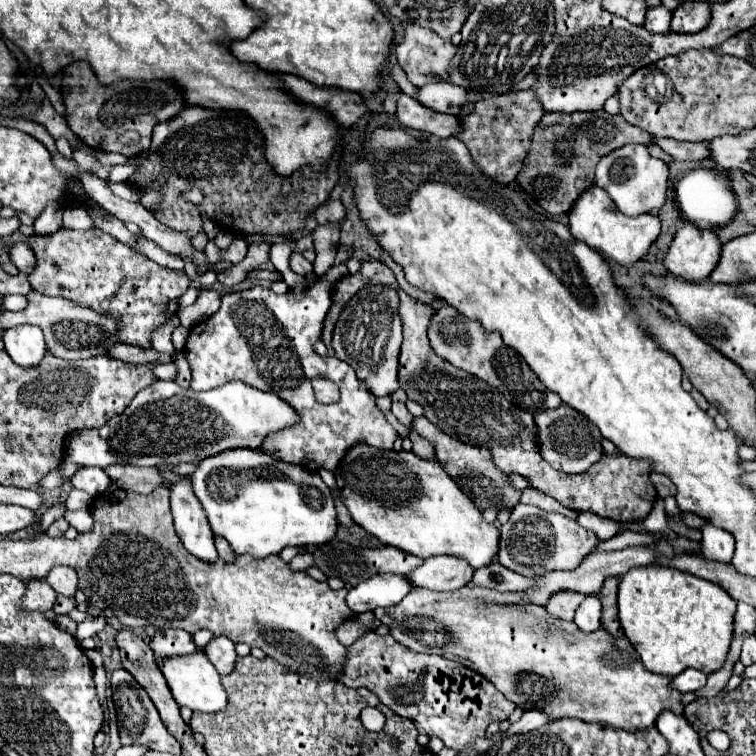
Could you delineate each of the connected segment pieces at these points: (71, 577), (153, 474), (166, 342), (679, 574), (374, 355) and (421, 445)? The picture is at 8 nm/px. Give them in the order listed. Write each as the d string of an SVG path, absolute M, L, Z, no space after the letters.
M57 565L49 571L49 575L45 577L45 581L55 589L57 595L65 595L65 597L75 597L77 593L77 573L73 573L73 569Z
M109 465L109 469L103 469L109 473L109 479L121 487L121 489L131 489L135 493L151 493L155 487L165 485L169 487L171 483L165 483L159 475L159 469L155 467L133 467L133 465Z
M177 315L167 320L165 325L158 327L151 335L151 344L158 352L166 353L172 357L176 354L176 350L173 346L171 335L176 327L180 325L180 321Z
M633 567L619 583L619 621L643 665L675 677L693 667L715 673L725 665L733 637L735 601L717 585L671 567Z
M389 287L361 289L341 311L333 333L335 355L355 369L375 397L391 396L398 388L398 357L401 347L401 319L397 313L397 291Z
M415 429L409 431L409 439L411 439L411 443L413 443L413 453L417 453L417 455L423 457L423 459L433 459L433 457L435 457L431 443L427 443Z

